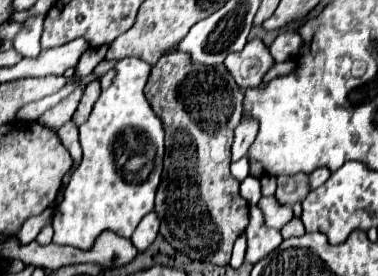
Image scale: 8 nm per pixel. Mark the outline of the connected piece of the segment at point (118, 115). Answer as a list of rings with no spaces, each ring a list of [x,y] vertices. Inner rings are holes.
[[[128,56],[118,60],[114,70],[116,76],[112,86],[100,94],[90,118],[80,126],[84,158],[70,178],[64,200],[54,212],[54,244],[90,250],[104,230],[130,238],[138,222],[154,210],[154,194],[160,184],[164,158],[164,128],[144,96],[144,86],[152,66],[136,56]],[[126,130],[138,132],[138,154],[134,154],[136,148],[130,144],[126,148],[130,154],[124,154],[130,158],[124,160],[124,156],[116,158],[114,148],[124,138]]]

